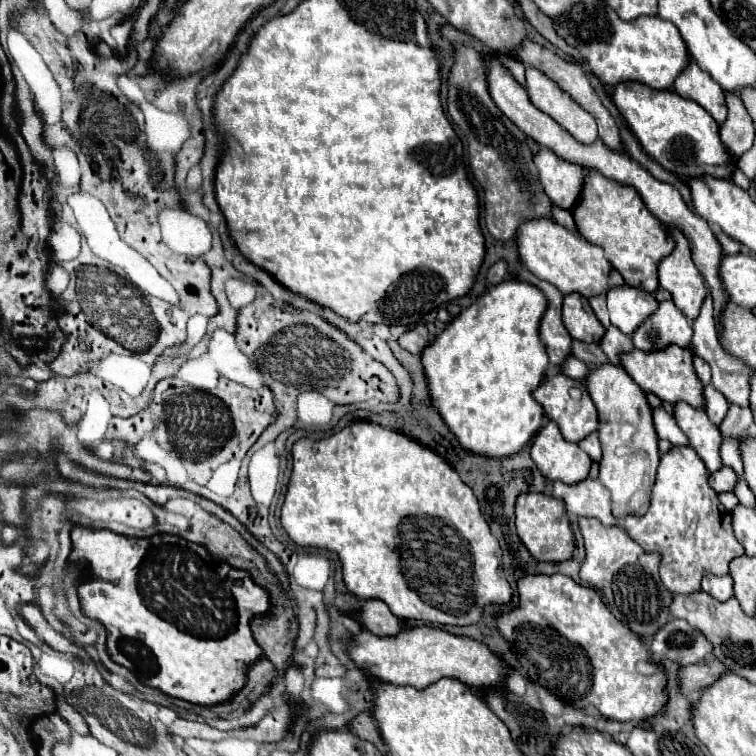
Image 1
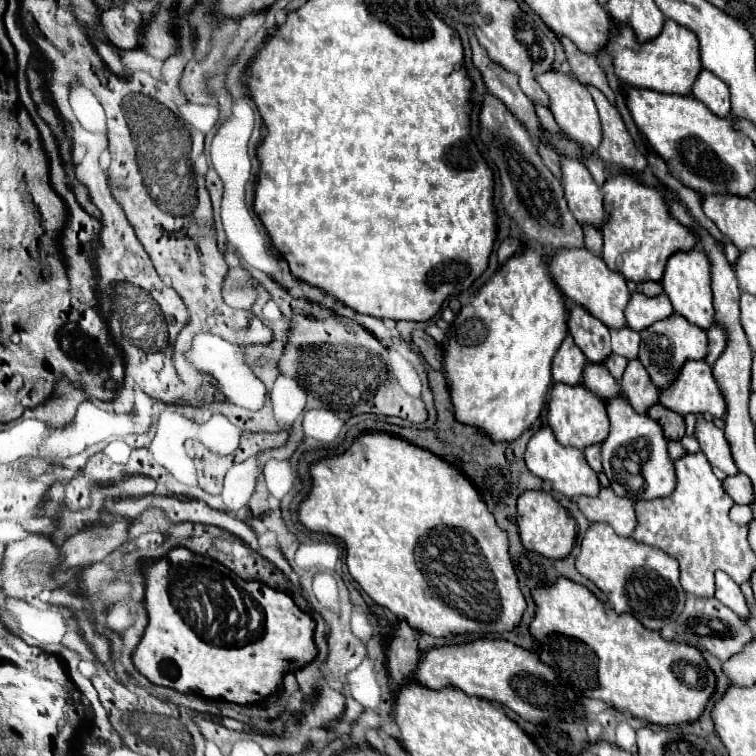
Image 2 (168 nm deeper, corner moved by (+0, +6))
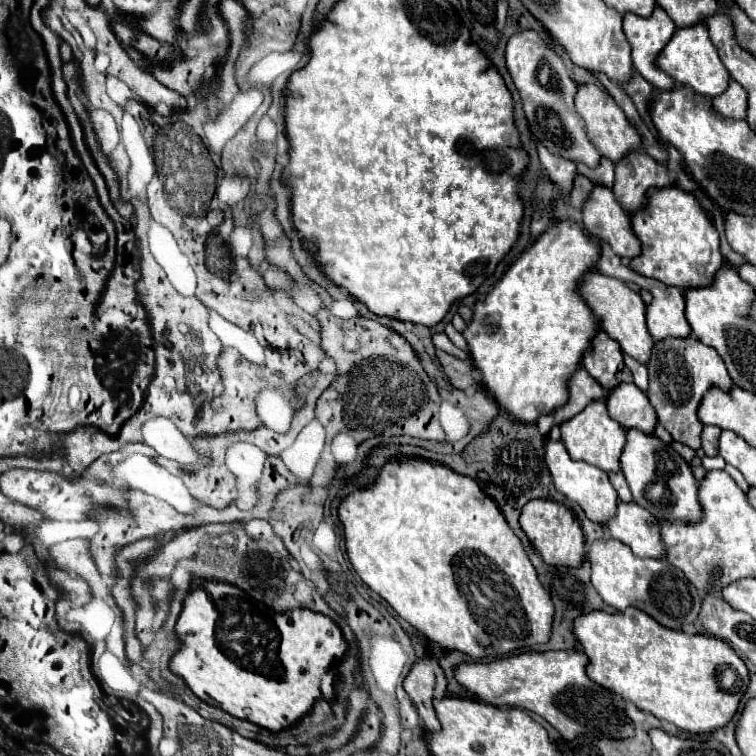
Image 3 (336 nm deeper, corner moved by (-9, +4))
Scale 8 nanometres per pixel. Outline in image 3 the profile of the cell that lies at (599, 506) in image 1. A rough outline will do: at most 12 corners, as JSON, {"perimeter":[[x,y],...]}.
{"perimeter":[[619,502],[607,534],[639,558],[665,558],[659,520]]}

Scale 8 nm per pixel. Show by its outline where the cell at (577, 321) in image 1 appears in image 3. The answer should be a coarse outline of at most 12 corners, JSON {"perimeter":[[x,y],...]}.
{"perimeter":[[601,330],[583,368],[605,390],[617,376],[621,346]]}

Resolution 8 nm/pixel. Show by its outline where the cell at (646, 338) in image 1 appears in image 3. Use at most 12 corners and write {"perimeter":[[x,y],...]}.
{"perimeter":[[697,338],[655,342],[647,398],[673,440],[701,448],[709,388],[733,382]]}

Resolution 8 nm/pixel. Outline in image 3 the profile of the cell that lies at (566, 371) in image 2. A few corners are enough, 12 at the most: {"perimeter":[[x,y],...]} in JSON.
{"perimeter":[[579,368],[569,380],[569,402],[555,412],[555,426],[579,414],[607,390]]}

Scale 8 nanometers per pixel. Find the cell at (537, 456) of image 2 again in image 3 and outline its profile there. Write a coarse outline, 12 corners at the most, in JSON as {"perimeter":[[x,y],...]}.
{"perimeter":[[547,440],[545,462],[557,492],[605,526],[617,512],[609,476],[571,460]]}

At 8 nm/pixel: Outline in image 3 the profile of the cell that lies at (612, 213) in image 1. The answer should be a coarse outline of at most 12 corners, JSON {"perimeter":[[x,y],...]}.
{"perimeter":[[653,190],[631,216],[631,270],[681,292],[725,258],[701,202]]}

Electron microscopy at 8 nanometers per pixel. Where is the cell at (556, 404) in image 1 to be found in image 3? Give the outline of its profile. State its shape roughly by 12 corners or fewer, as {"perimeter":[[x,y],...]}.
{"perimeter":[[605,400],[561,424],[573,460],[621,470],[625,430]]}

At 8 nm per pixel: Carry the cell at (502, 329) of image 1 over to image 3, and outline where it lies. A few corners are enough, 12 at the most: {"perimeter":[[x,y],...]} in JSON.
{"perimeter":[[555,222],[463,332],[497,404],[535,422],[601,328],[597,242]]}

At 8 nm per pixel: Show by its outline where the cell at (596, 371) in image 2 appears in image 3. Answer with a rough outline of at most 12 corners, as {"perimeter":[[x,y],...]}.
{"perimeter":[[635,384],[607,398],[609,416],[625,430],[653,434],[657,414]]}

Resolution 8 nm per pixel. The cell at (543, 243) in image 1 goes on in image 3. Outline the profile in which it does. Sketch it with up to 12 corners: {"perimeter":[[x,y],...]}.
{"perimeter":[[589,272],[581,296],[621,350],[647,364],[655,340],[625,282]]}

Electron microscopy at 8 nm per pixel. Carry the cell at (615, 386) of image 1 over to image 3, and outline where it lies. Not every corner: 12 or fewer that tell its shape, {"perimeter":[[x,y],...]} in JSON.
{"perimeter":[[627,430],[621,470],[659,520],[697,522],[691,466],[657,436]]}

